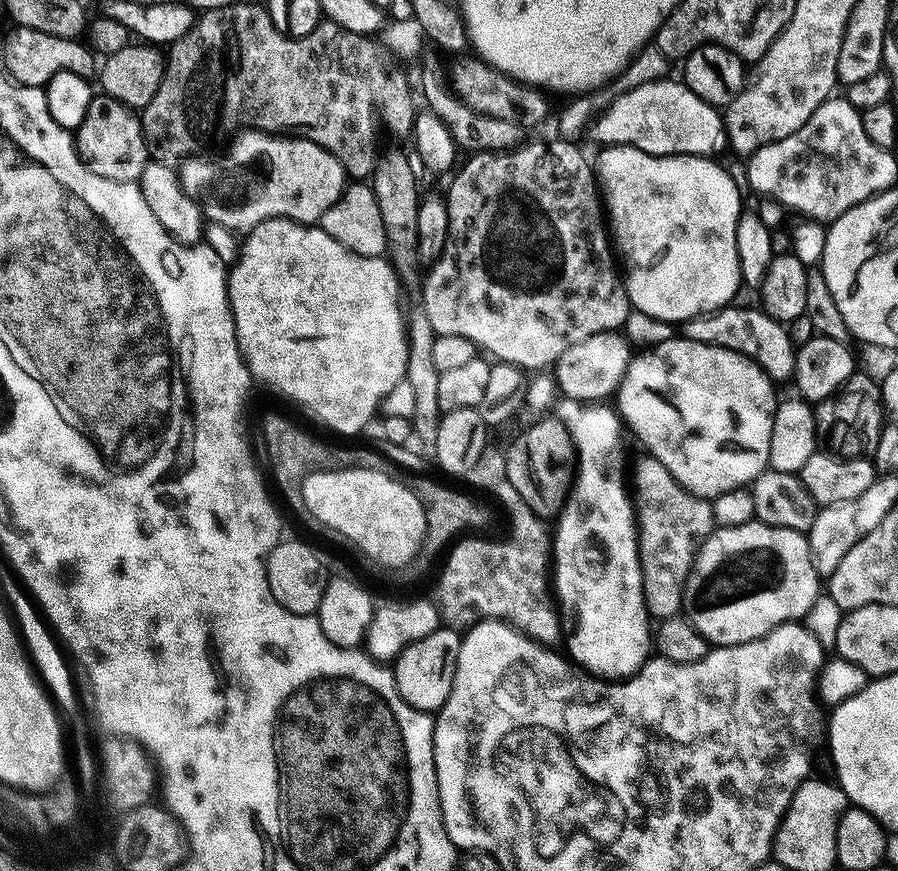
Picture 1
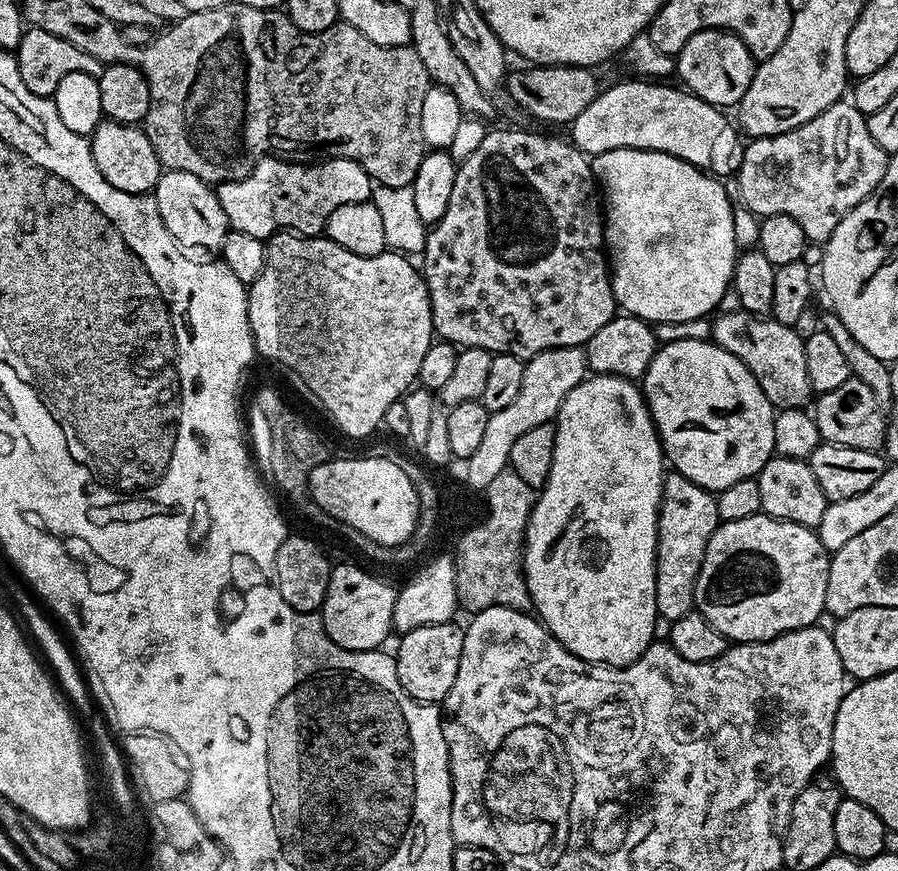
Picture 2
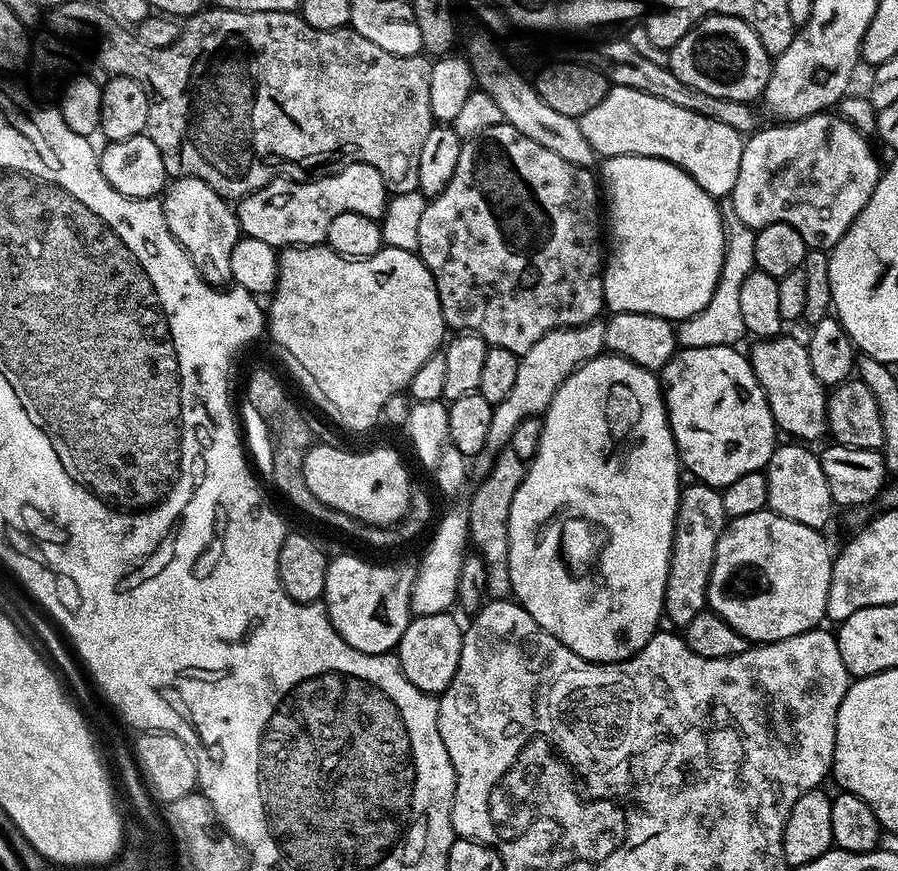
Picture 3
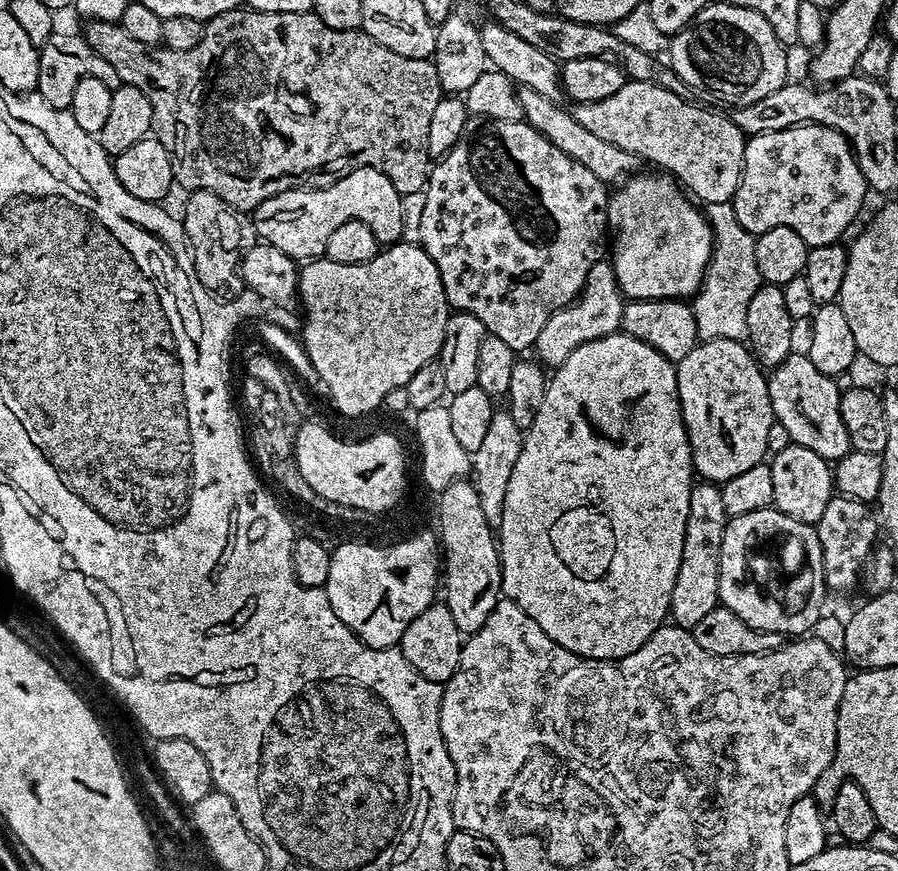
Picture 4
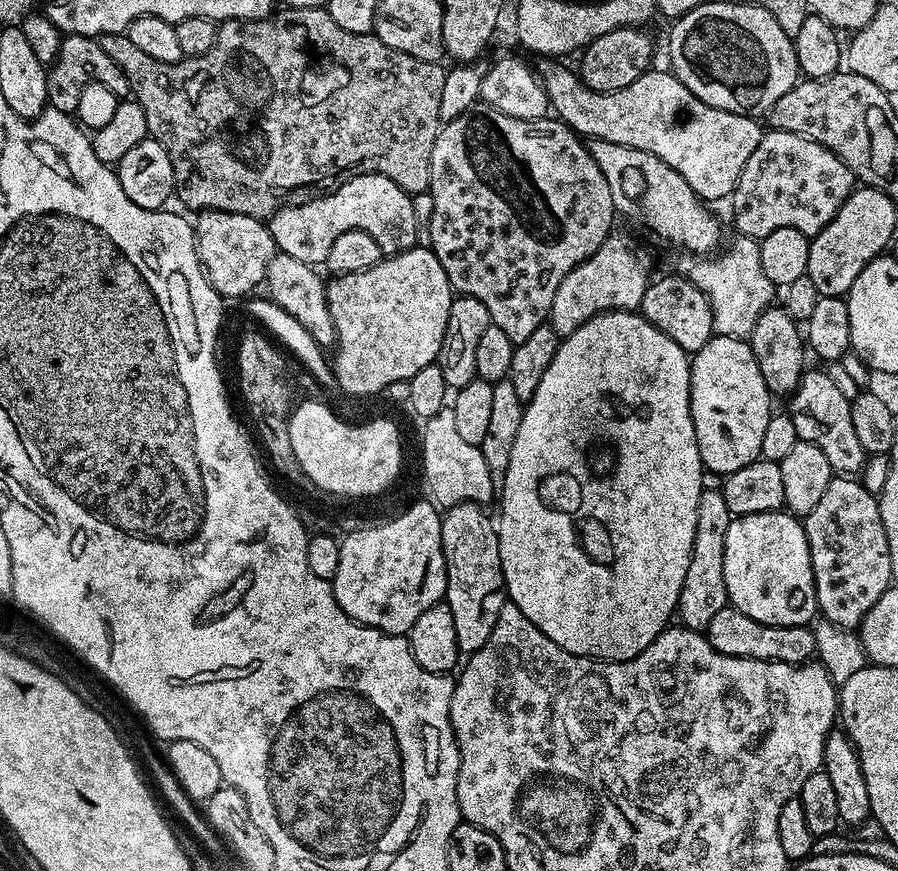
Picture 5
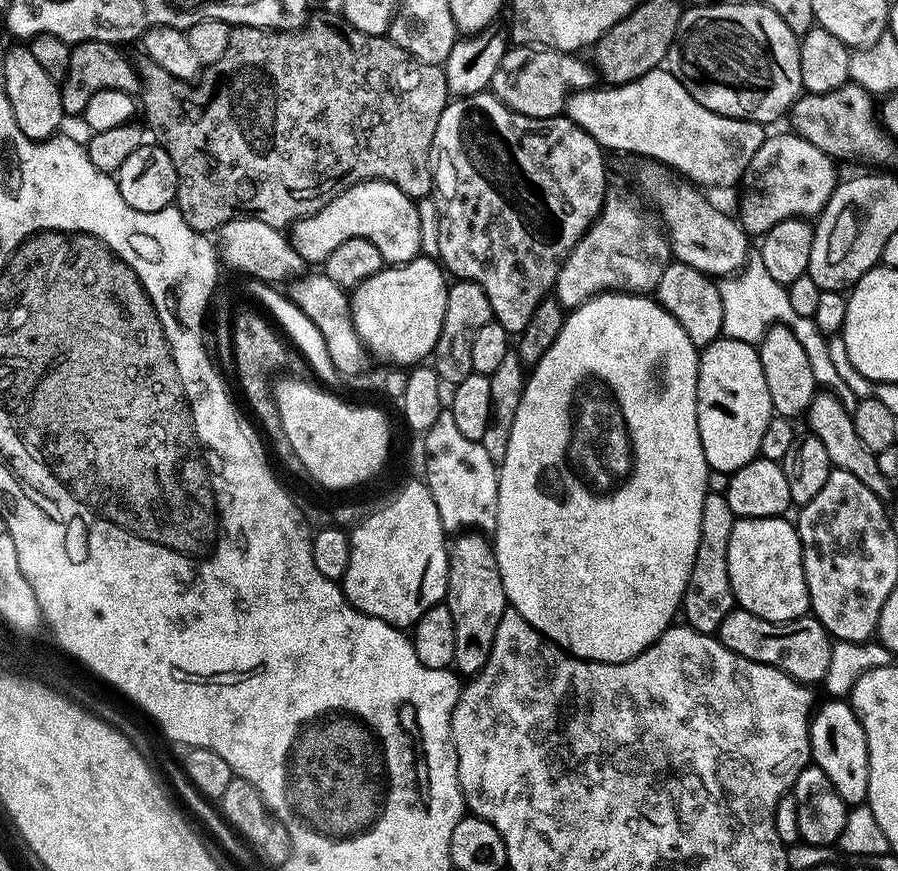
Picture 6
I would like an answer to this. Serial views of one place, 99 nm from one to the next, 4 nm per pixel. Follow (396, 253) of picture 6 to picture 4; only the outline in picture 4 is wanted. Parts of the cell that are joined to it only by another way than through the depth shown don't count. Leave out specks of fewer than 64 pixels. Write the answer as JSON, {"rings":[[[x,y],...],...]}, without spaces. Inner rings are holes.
{"rings":[[[356,168],[350,174],[324,188],[291,188],[266,198],[251,213],[250,224],[261,241],[277,247],[296,262],[307,262],[324,256],[326,242],[338,226],[347,220],[361,220],[374,230],[382,246],[391,246],[404,232],[405,197],[393,186],[384,172],[373,168]]]}

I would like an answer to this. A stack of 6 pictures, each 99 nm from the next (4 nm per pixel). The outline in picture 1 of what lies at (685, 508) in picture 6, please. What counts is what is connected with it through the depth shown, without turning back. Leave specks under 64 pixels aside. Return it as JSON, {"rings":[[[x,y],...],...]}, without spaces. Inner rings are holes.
{"rings":[[[567,398],[561,399],[559,403],[555,405],[554,412],[555,415],[559,416],[560,421],[563,422],[566,427],[570,430],[570,438],[572,439],[573,444],[576,446],[576,464],[575,464],[575,471],[574,471],[574,479],[572,481],[571,487],[568,489],[568,496],[567,499],[564,501],[564,507],[560,509],[558,515],[555,517],[554,523],[556,523],[556,532],[554,528],[554,535],[551,537],[550,540],[550,572],[551,575],[554,577],[554,592],[557,592],[560,595],[560,600],[564,604],[568,604],[572,600],[572,608],[576,611],[576,625],[572,628],[572,633],[567,633],[566,636],[566,644],[568,640],[568,649],[566,649],[567,655],[571,657],[573,661],[579,667],[583,668],[586,672],[591,672],[593,676],[601,677],[609,682],[619,682],[627,677],[633,676],[635,672],[640,671],[640,668],[646,661],[650,659],[650,649],[653,647],[654,644],[654,636],[653,633],[650,631],[650,617],[648,614],[648,607],[646,606],[646,602],[644,601],[644,591],[642,590],[642,566],[640,565],[640,541],[638,539],[638,523],[636,521],[636,509],[634,507],[634,500],[633,497],[630,495],[630,488],[624,485],[624,430],[626,431],[625,425],[622,423],[622,416],[619,411],[615,407],[609,406],[604,402],[585,402],[582,400],[569,400]]]}

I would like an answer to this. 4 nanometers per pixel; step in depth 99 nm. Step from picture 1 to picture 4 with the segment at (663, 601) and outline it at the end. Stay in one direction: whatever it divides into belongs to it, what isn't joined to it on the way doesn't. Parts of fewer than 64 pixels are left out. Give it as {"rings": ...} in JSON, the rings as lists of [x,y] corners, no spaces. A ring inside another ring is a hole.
{"rings":[[[712,482],[693,483],[690,490],[690,514],[686,518],[686,538],[682,542],[682,562],[678,566],[678,578],[674,578],[674,594],[668,607],[671,623],[675,627],[691,630],[720,604],[720,555],[729,519],[726,506],[722,506],[719,487]]]}

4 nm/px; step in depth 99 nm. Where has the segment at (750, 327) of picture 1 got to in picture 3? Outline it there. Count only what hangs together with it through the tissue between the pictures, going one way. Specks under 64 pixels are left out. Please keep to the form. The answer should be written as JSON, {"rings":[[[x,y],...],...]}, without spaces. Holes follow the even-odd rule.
{"rings":[[[781,334],[755,341],[750,363],[758,382],[763,386],[777,429],[781,433],[789,432],[789,437],[800,442],[812,442],[828,432],[828,392],[825,385],[814,378],[810,370],[808,349],[792,336]]]}

